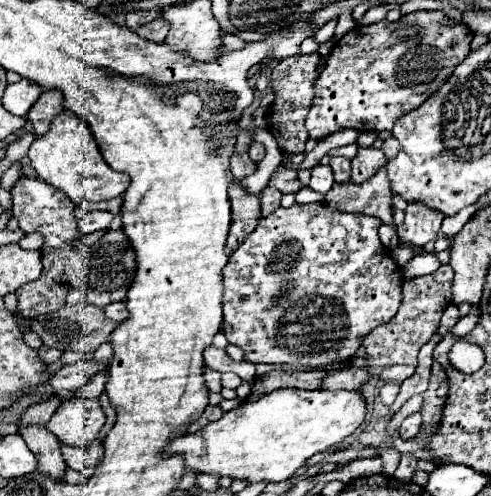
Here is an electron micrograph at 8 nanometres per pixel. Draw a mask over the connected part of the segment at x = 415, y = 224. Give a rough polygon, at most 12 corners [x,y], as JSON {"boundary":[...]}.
{"boundary":[[410,202],[398,236],[406,244],[436,240],[442,212]]}

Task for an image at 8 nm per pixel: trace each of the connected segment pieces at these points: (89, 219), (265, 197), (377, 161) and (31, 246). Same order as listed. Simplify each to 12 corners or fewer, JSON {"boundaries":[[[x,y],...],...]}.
{"boundaries":[[[88,212],[78,220],[82,232],[90,234],[108,228],[114,214]],[[264,188],[262,216],[280,208],[280,190]],[[358,148],[352,182],[370,180],[388,158],[380,148]],[[26,234],[18,242],[24,250],[40,250],[42,234]]]}

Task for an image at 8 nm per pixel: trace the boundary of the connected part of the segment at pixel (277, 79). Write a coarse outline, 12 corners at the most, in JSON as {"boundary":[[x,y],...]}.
{"boundary":[[317,52],[272,68],[270,122],[284,154],[304,152]]}

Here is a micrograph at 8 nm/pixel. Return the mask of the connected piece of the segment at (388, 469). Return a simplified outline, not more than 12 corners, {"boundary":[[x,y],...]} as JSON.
{"boundary":[[394,450],[380,454],[384,460],[384,474],[392,476],[398,468],[400,454]]}

